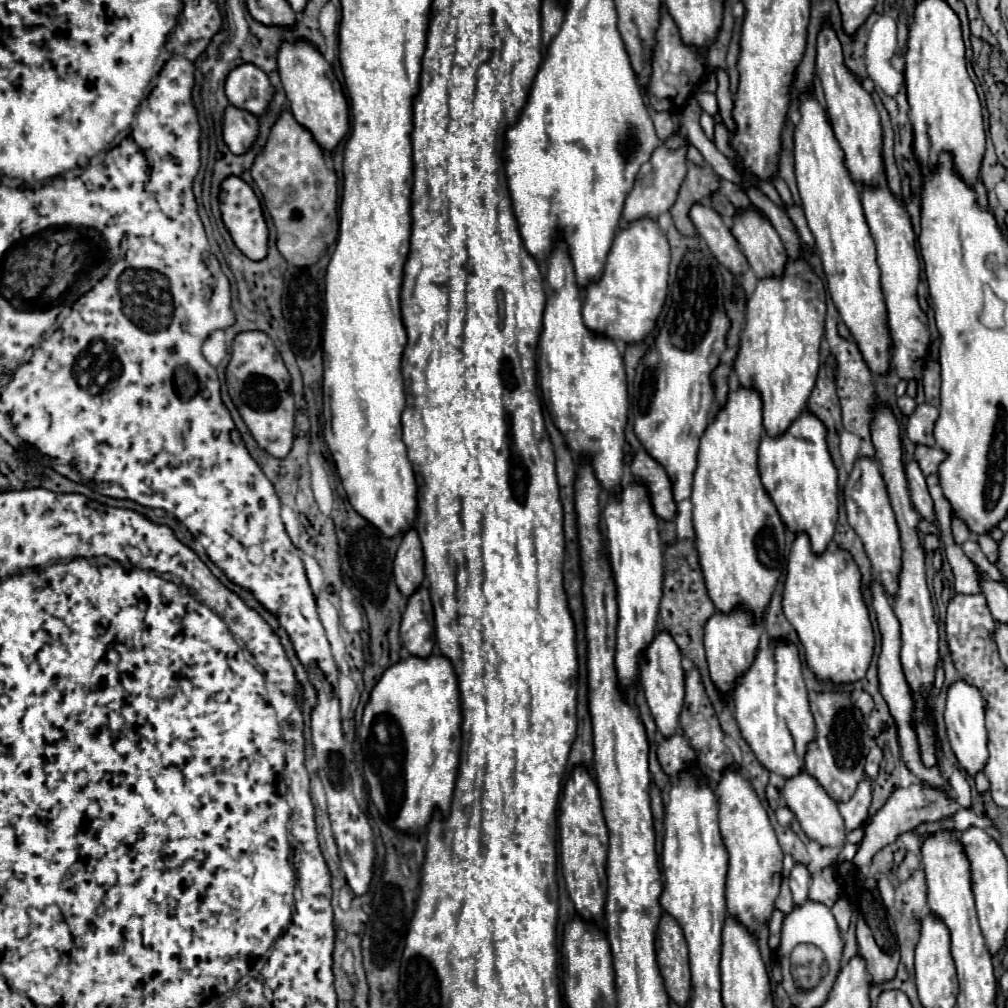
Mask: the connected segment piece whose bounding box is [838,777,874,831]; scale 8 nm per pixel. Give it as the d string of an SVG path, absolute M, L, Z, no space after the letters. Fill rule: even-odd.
M864 777L860 781L856 793L846 803L838 803L838 809L844 817L848 831L860 827L860 823L868 819L868 807L870 807L870 801L872 801L872 785L874 785L872 779Z

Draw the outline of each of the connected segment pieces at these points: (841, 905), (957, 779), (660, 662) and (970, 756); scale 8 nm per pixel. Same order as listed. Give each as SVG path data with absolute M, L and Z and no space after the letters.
M840 897L838 903L832 907L832 913L836 917L836 923L838 923L838 929L840 933L846 933L848 931L848 925L850 925L850 901Z
M954 769L948 783L950 783L950 795L954 795L954 799L958 799L958 803L962 803L962 807L968 809L970 807L970 785L966 783L964 775L958 769Z
M658 631L654 635L654 639L650 641L650 645L642 651L642 655L640 655L640 681L644 687L652 717L658 725L658 731L664 737L672 735L678 725L678 717L680 717L682 703L684 703L684 669L682 669L682 653L668 631Z
M954 681L948 687L946 693L946 709L944 709L944 723L946 733L952 745L952 751L958 759L958 763L970 773L976 775L986 765L986 727L984 727L984 715L986 715L986 701L982 701L982 693L978 687L966 683L966 681Z

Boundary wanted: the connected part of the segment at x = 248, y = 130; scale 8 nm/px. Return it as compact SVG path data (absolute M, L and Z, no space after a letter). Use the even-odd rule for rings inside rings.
M228 105L222 121L222 137L228 149L236 155L242 155L250 149L258 135L258 119L250 111Z

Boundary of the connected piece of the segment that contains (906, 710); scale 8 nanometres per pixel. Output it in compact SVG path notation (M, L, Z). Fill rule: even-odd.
M874 583L872 585L872 593L874 593L874 611L878 615L878 625L880 625L880 633L882 633L882 655L880 655L880 661L878 661L878 677L880 677L880 691L882 691L882 697L886 699L888 707L890 707L890 713L898 725L898 741L900 741L900 747L902 747L902 759L906 763L906 767L924 783L930 783L932 787L940 787L942 785L942 769L940 765L932 767L932 769L926 769L920 761L920 749L918 749L918 741L916 741L916 733L914 733L914 727L912 727L912 709L914 709L914 699L912 699L912 691L904 679L904 673L902 673L902 665L900 665L900 627L898 627L898 619L892 611L892 605L888 603L886 595L882 593L880 585Z

